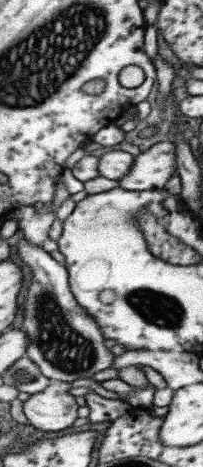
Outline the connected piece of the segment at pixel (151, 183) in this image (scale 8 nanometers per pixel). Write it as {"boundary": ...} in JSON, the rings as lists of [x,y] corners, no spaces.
{"boundary":[[[169,140],[160,141],[134,157],[129,171],[118,179],[118,187],[125,191],[147,191],[163,188],[167,179],[176,173],[174,143]]]}

